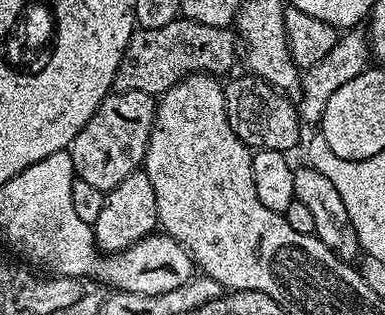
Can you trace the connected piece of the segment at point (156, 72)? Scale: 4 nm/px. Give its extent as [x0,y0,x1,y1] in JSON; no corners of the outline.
[113,16,240,95]

